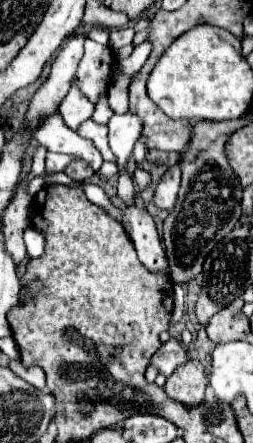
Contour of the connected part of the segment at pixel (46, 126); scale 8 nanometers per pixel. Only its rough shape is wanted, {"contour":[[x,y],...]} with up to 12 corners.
{"contour":[[49,116],[33,132],[39,144],[85,160],[95,172],[101,154],[95,144]]}

